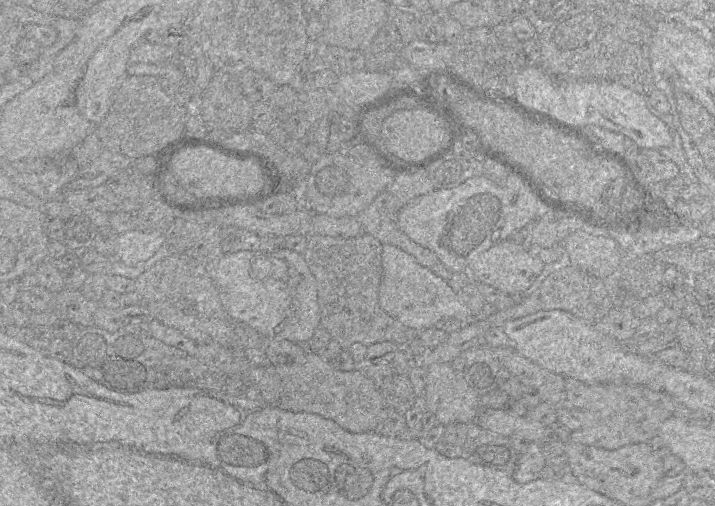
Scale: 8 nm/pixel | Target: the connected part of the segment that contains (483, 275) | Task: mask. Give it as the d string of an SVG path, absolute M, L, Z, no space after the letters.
M511 240L498 243L471 260L468 272L472 279L508 294L526 291L540 275L545 263Z

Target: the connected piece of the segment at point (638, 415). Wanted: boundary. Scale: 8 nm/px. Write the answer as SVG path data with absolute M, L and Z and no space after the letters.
M565 377L562 405L581 423L582 444L607 450L646 442L659 434L662 423L673 416L678 403L667 393L654 391L642 385L587 384Z

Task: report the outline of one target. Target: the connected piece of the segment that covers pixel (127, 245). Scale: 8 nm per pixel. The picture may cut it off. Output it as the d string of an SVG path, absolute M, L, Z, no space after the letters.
M133 229L118 235L114 260L134 267L151 258L165 243L163 231L140 231Z

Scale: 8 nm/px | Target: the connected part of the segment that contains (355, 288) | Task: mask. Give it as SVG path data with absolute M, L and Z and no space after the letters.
M367 233L354 238L335 238L309 234L303 258L317 283L320 326L347 350L354 343L370 346L390 341L397 345L410 343L420 331L407 327L387 314L379 304L383 277L383 244Z

